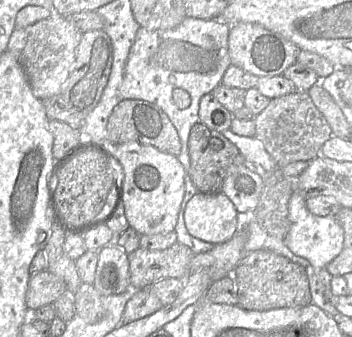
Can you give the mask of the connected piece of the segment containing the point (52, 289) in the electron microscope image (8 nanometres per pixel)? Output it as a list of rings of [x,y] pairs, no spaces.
[[[49,270],[33,273],[28,282],[26,305],[30,311],[52,305],[65,292],[67,287],[64,281]]]

